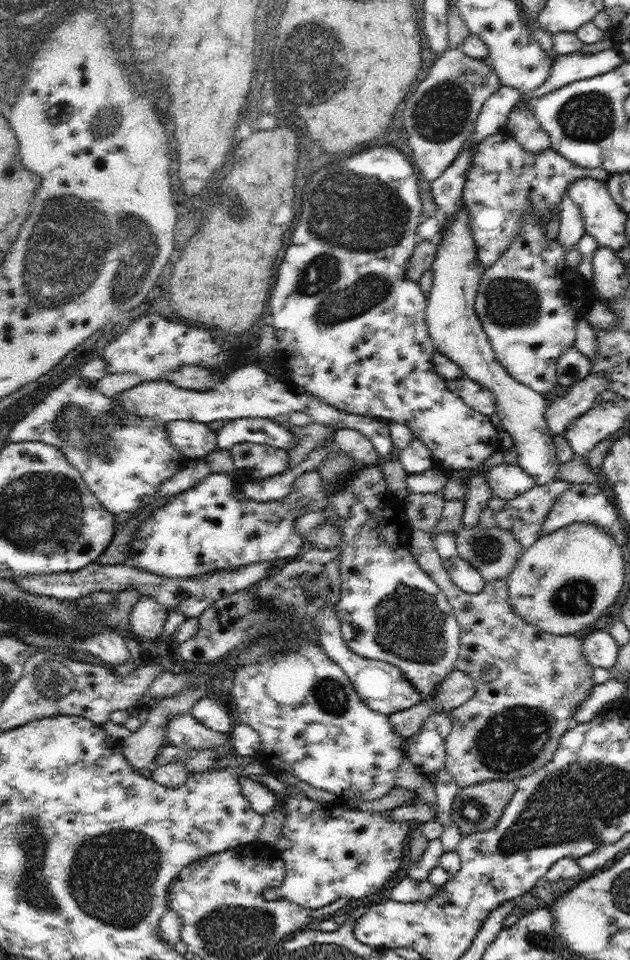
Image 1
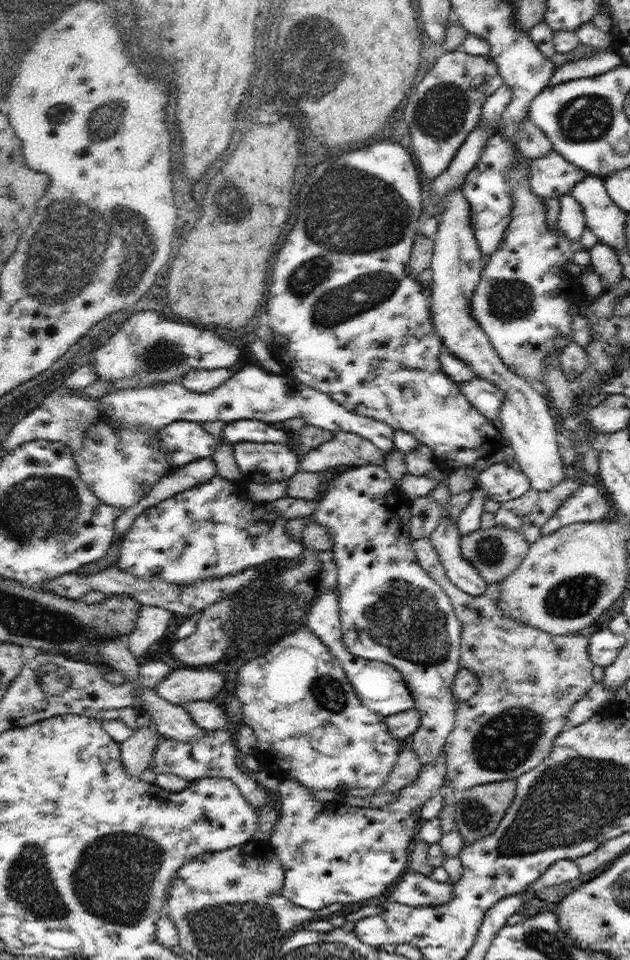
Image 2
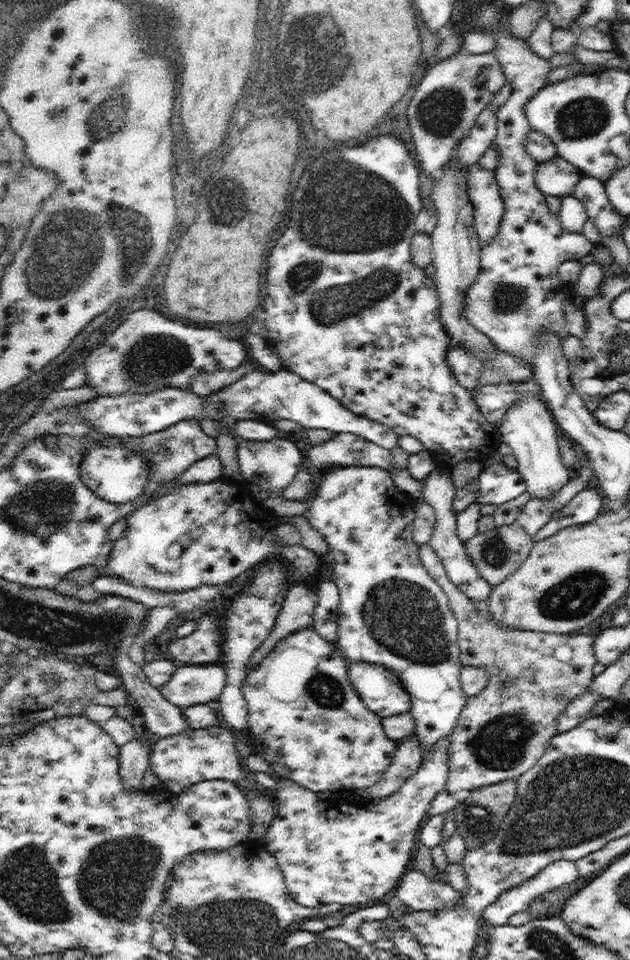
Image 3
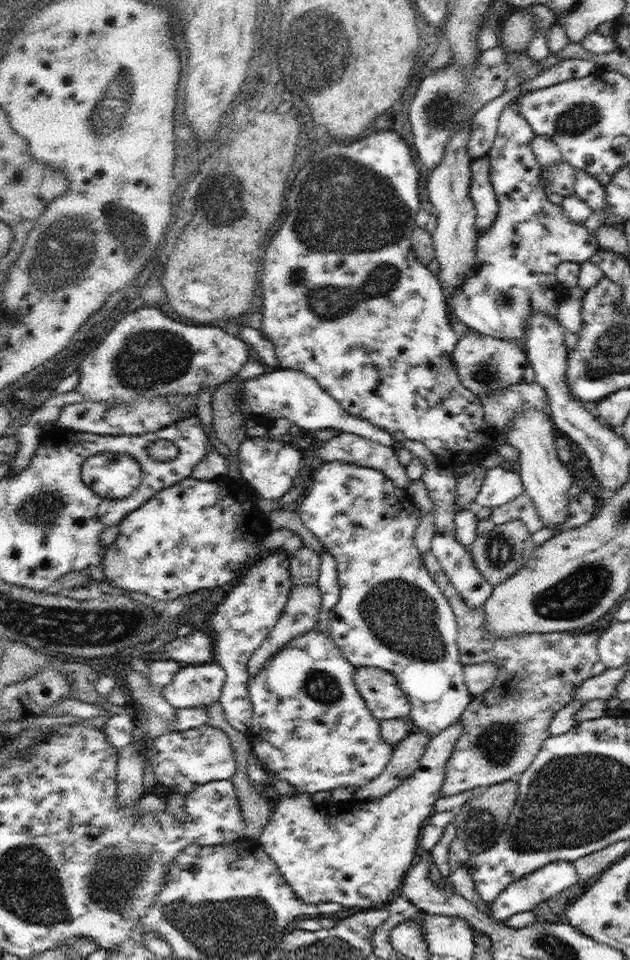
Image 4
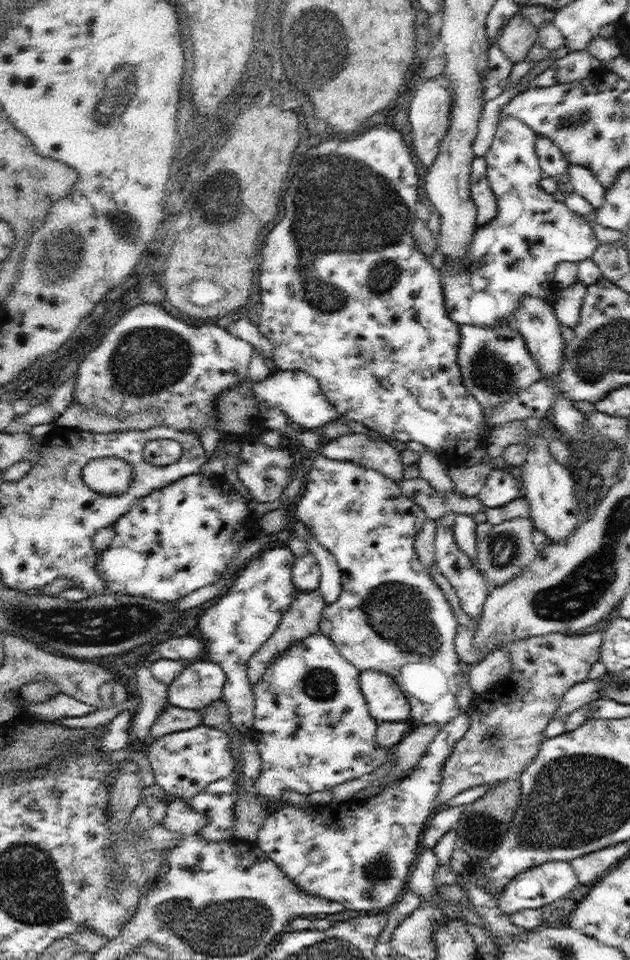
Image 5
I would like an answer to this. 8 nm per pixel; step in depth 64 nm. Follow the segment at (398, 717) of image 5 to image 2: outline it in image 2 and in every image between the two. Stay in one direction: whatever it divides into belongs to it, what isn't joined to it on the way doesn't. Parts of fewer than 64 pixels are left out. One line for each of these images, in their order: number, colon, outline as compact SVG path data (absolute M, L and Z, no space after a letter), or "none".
2: M325 590L325 594L321 594L319 600L311 602L311 608L305 616L305 628L309 628L331 652L331 656L335 660L341 662L345 674L347 674L347 682L353 688L357 700L367 706L369 710L381 714L383 718L387 716L395 716L397 712L405 712L409 708L413 708L413 698L409 696L401 674L387 662L367 662L363 658L355 658L353 654L349 654L349 650L345 648L343 640L341 640L341 624L339 624L339 594L337 590Z
3: M345 656L343 660L349 666L347 676L357 698L377 716L387 718L411 710L411 702L393 670L369 662L349 662Z
4: M357 666L353 674L353 684L361 700L367 704L369 712L379 722L409 716L411 704L401 694L391 672L373 666Z

